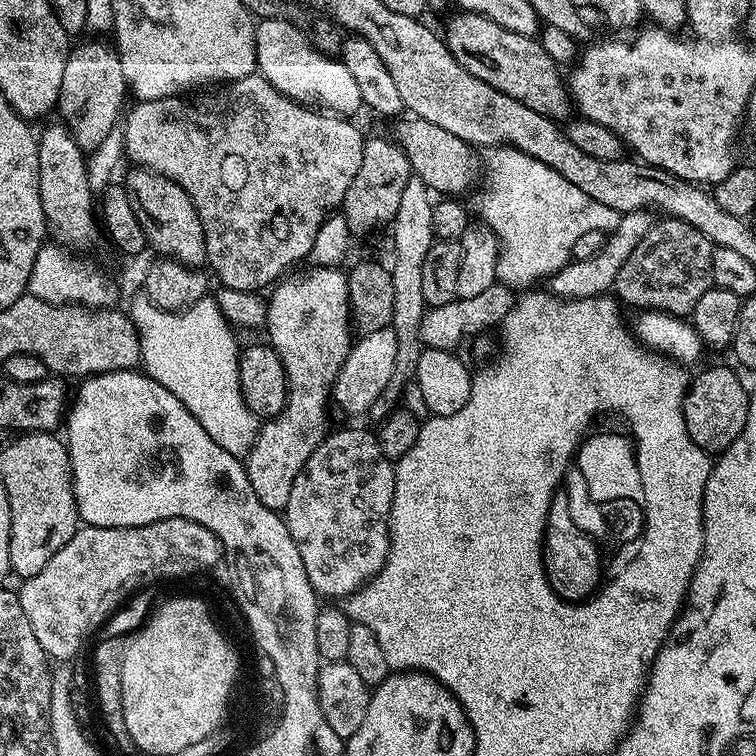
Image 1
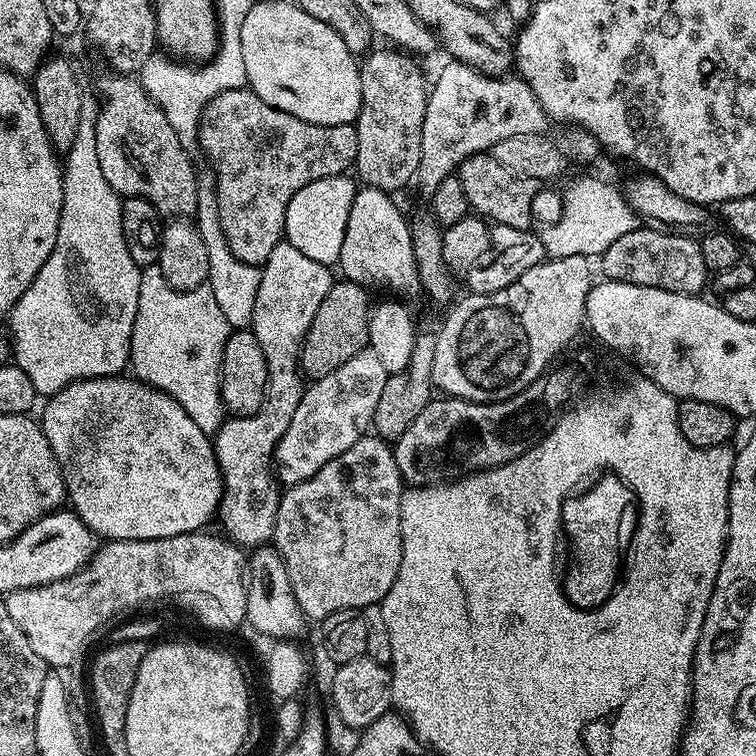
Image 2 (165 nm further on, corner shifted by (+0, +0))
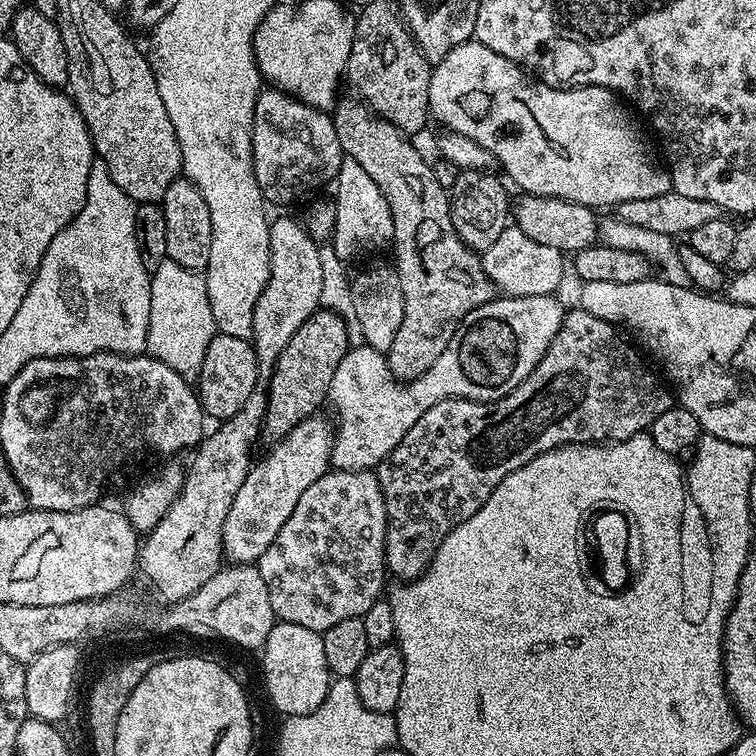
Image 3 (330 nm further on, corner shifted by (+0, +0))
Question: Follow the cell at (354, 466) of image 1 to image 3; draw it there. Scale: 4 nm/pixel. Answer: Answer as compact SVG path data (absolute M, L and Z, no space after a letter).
M329 470L308 487L278 538L262 554L258 567L277 621L297 623L323 634L334 622L359 616L381 599L388 515L375 471Z

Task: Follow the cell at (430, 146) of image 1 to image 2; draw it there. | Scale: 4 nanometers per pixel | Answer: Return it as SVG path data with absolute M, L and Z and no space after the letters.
M491 154L467 156L460 164L458 175L466 190L469 209L475 215L492 224L527 229L533 227L532 207L542 188L541 181L514 174L514 170L506 170L506 166L502 166L502 162L498 162Z

